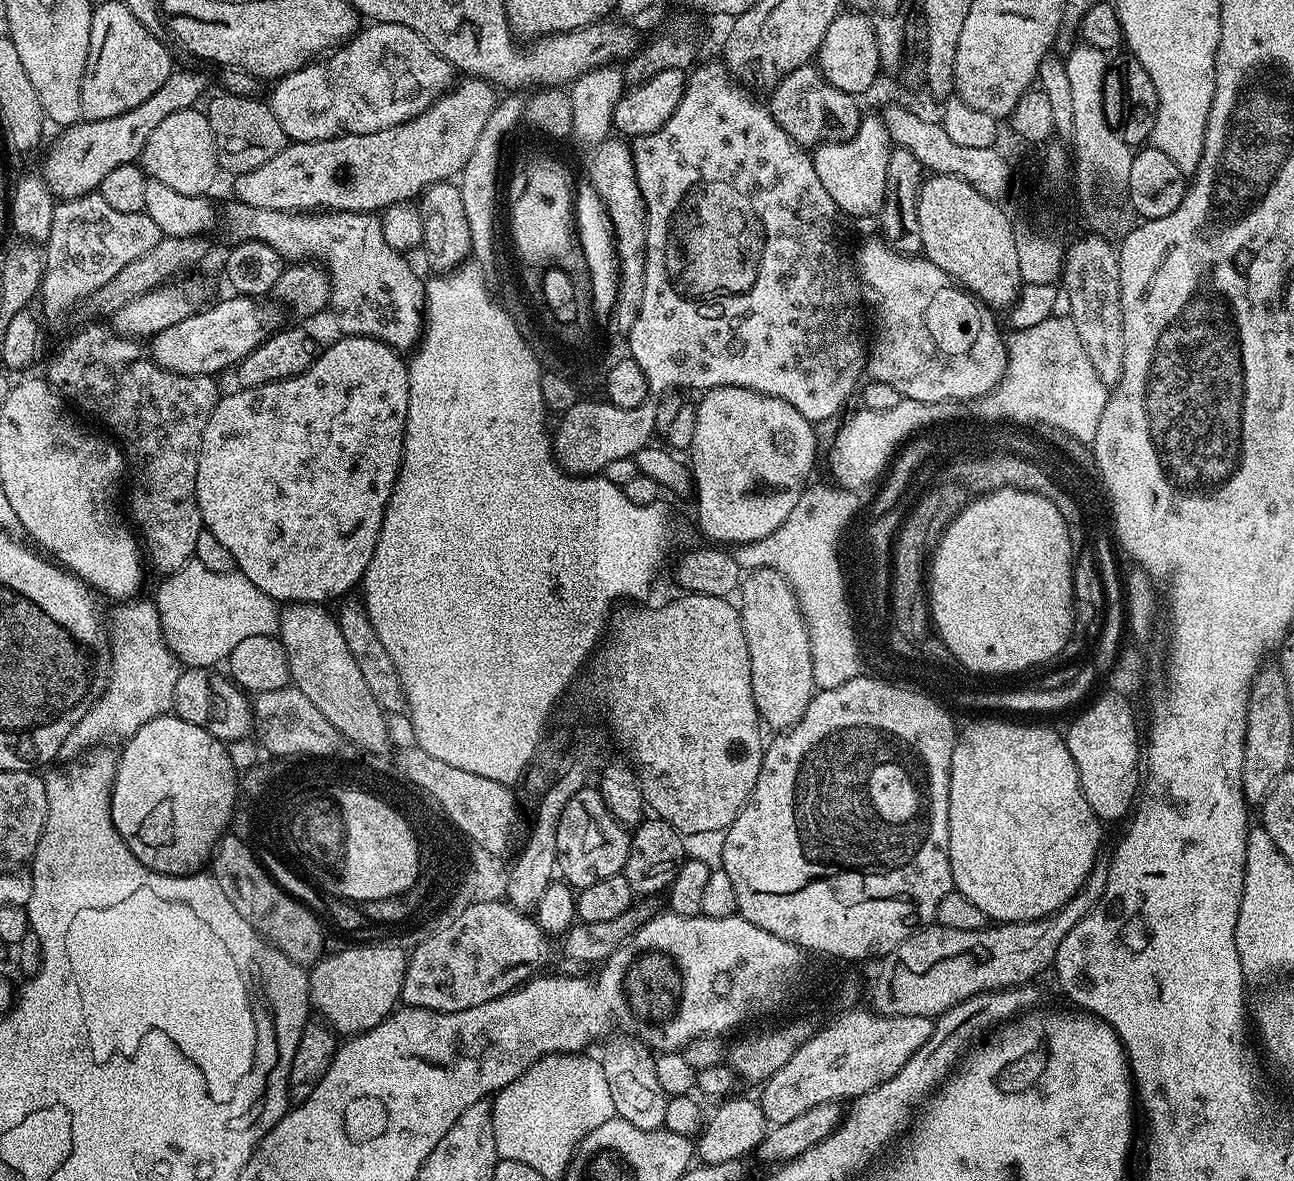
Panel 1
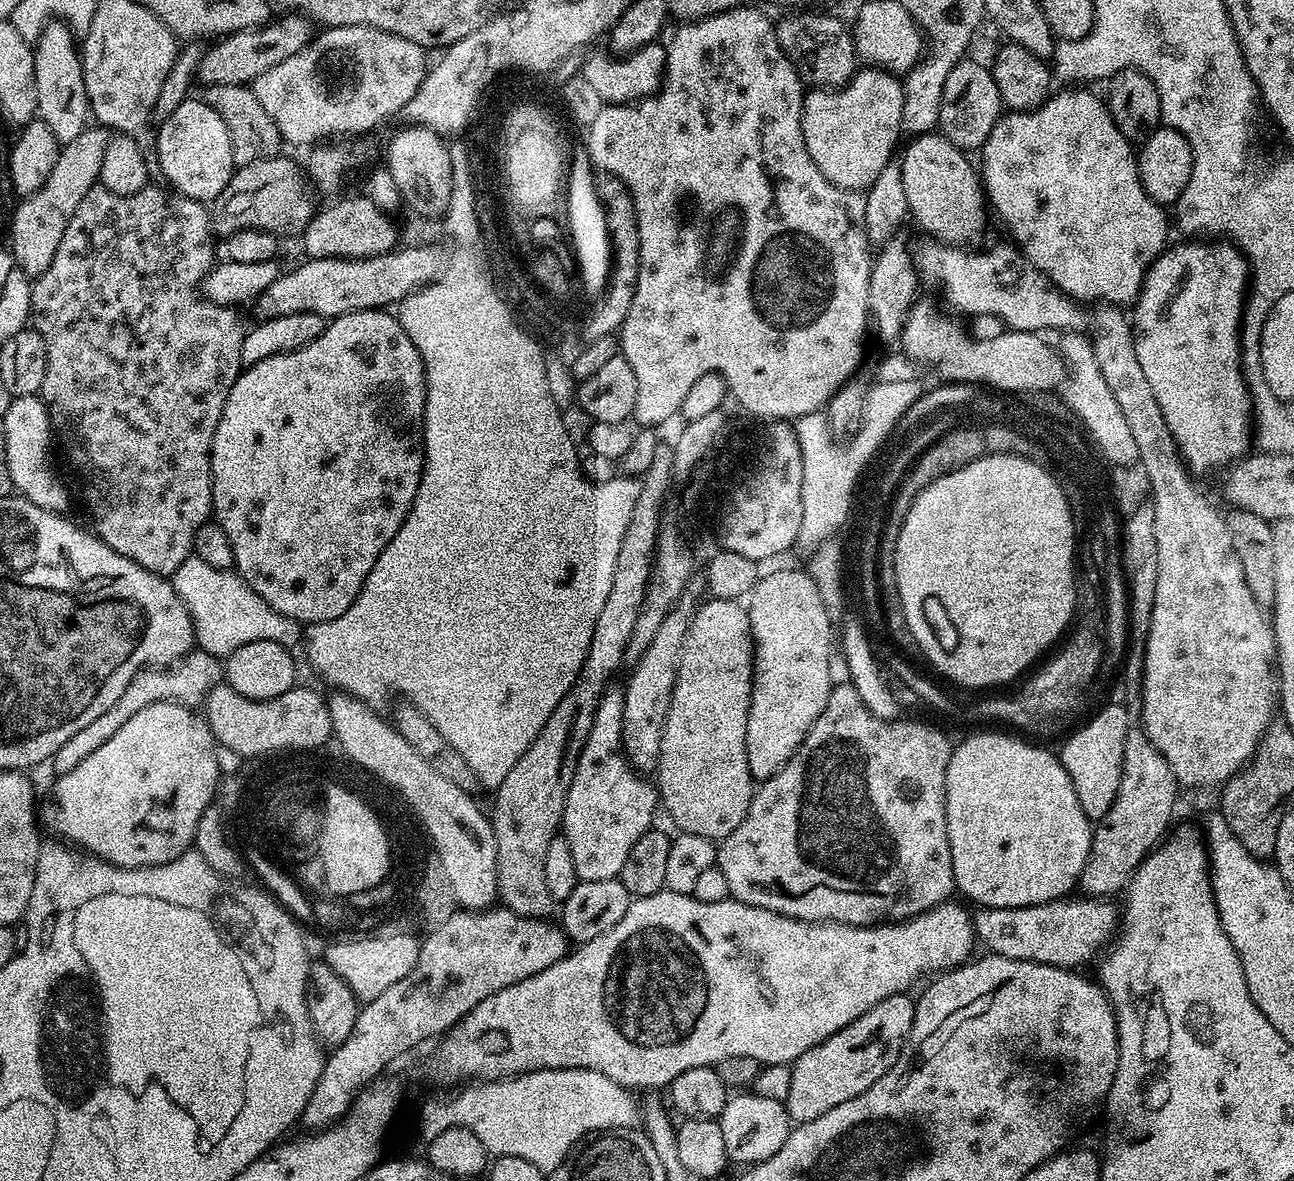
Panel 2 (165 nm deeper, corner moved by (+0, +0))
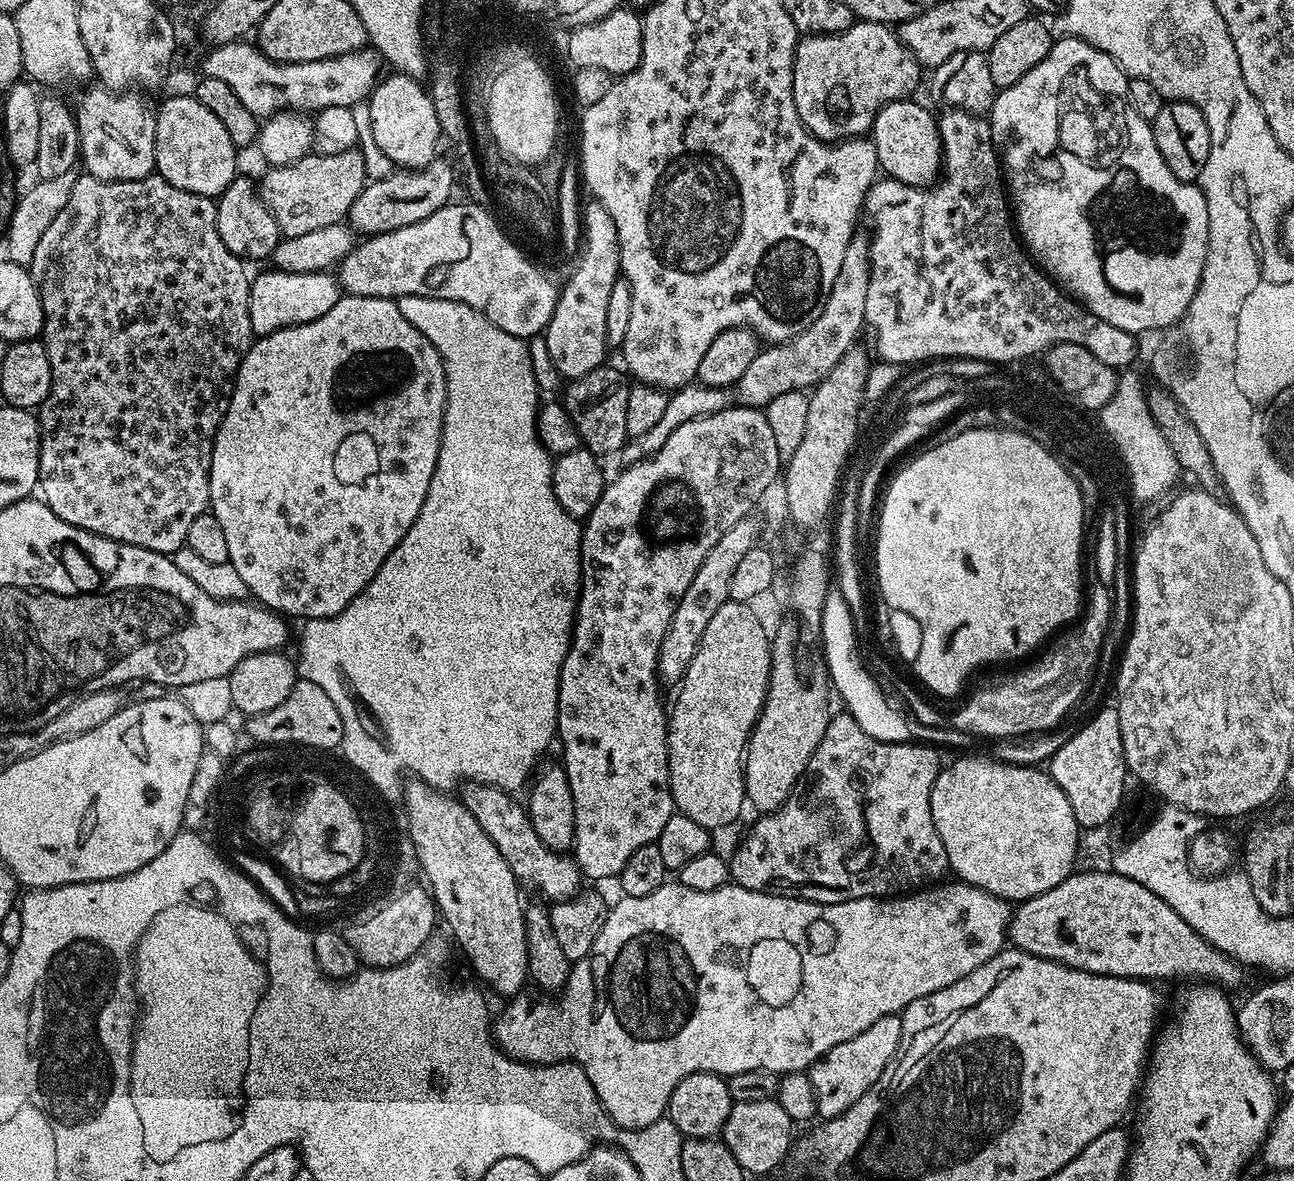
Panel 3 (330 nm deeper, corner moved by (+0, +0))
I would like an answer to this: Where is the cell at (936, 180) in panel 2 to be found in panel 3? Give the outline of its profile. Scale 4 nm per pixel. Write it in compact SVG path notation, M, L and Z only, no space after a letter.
M916 98L895 100L886 106L882 106L882 110L878 110L878 114L872 123L870 139L878 154L879 171L885 177L897 180L903 184L909 184L915 188L926 188L935 184L941 175L944 155L940 145L940 126L937 117L935 115L932 117L931 110L923 108L916 101Z

